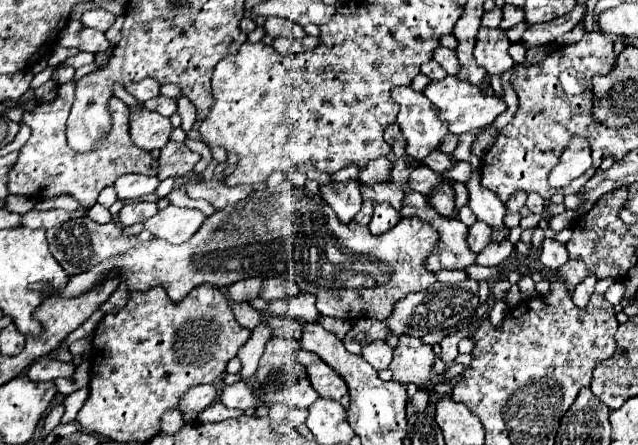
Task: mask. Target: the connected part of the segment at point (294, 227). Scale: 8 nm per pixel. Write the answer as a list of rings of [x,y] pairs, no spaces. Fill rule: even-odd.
[[[285,179],[275,189],[261,189],[253,191],[247,199],[241,199],[237,205],[227,205],[219,209],[215,215],[207,217],[201,229],[185,243],[171,245],[161,239],[151,239],[147,243],[139,243],[129,251],[103,259],[91,271],[73,275],[69,283],[61,289],[55,289],[53,295],[63,297],[79,297],[91,291],[95,285],[103,283],[107,277],[119,277],[117,291],[99,307],[101,313],[117,313],[127,305],[127,299],[133,291],[149,291],[153,287],[163,287],[173,301],[181,301],[193,287],[197,285],[213,285],[213,287],[227,287],[235,281],[247,277],[271,277],[283,275],[283,279],[291,279],[301,291],[307,291],[317,297],[317,311],[325,317],[335,317],[343,321],[375,317],[383,321],[395,303],[413,291],[425,291],[431,283],[435,283],[435,275],[425,269],[425,259],[433,251],[435,243],[439,241],[439,233],[425,221],[417,217],[401,219],[393,229],[383,235],[371,235],[371,231],[363,225],[351,221],[343,225],[335,211],[323,203],[319,193],[309,193],[305,187],[295,187],[289,179]]]

